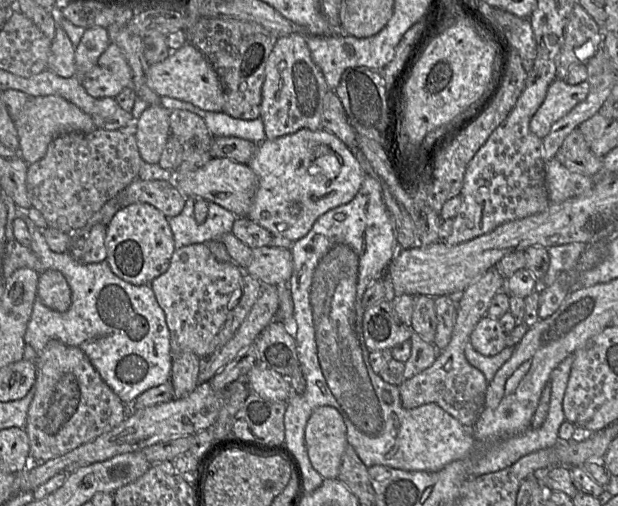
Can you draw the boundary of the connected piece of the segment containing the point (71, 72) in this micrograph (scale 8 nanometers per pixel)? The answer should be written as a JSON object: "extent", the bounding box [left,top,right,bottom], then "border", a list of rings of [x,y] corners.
{"extent":[47,26,76,78],"border":[[[57,26],[50,46],[47,68],[64,78],[76,76],[75,49],[65,30]]]}

